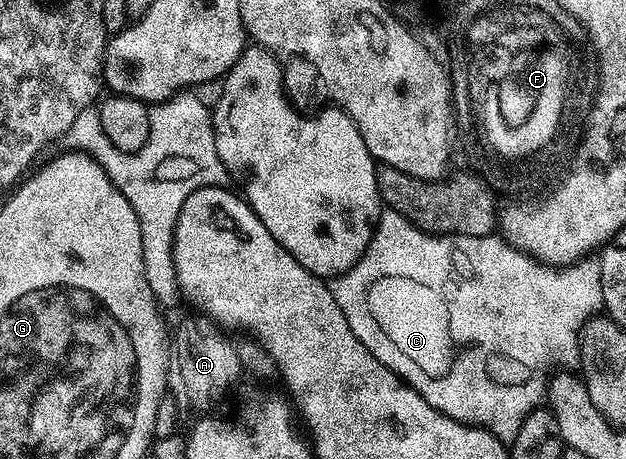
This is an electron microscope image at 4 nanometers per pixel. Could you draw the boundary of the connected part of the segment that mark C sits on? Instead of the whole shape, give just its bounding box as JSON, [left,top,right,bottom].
[331,210,604,438]

